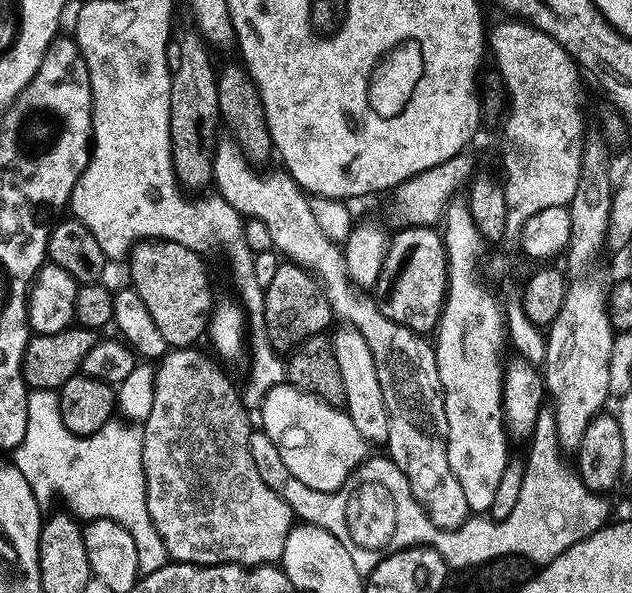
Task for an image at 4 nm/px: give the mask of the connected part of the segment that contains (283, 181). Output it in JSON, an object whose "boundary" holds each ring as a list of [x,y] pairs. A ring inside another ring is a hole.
{"boundary":[[[221,139],[213,155],[212,182],[216,192],[226,199],[239,214],[249,219],[257,219],[271,234],[272,248],[286,260],[303,268],[313,276],[325,290],[327,303],[331,305],[334,316],[344,321],[350,328],[357,330],[367,341],[371,355],[375,361],[380,388],[383,393],[383,405],[387,416],[387,455],[393,460],[397,471],[405,474],[409,482],[407,491],[412,495],[418,506],[422,507],[427,517],[435,526],[443,530],[456,530],[470,516],[467,497],[460,488],[458,478],[451,472],[451,465],[447,459],[448,425],[446,410],[444,408],[444,387],[439,381],[439,371],[436,369],[436,353],[434,344],[425,339],[424,334],[407,329],[391,317],[381,312],[380,302],[375,298],[368,299],[365,295],[356,295],[354,284],[349,282],[349,274],[345,271],[345,256],[342,248],[332,239],[327,237],[315,219],[314,211],[308,196],[301,190],[288,172],[278,169],[271,173],[257,173],[242,156],[237,144],[231,139]]]}

